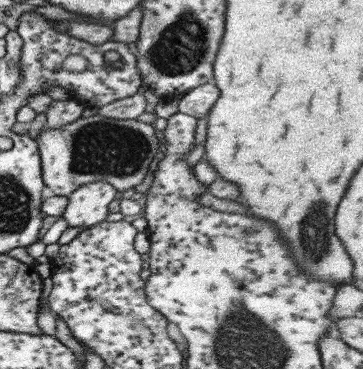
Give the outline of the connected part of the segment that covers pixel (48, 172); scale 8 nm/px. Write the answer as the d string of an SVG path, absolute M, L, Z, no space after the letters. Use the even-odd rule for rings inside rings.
M100 114L41 131L35 142L40 156L41 178L55 196L69 196L78 186L103 181L127 195L147 174L149 162L159 152L152 124L107 118Z

